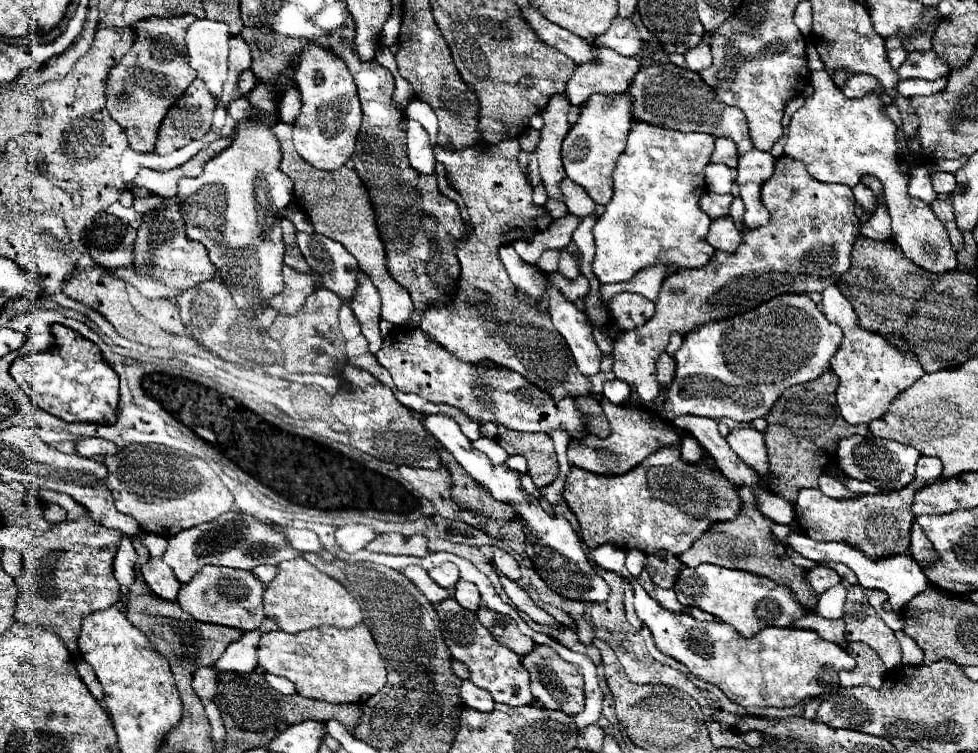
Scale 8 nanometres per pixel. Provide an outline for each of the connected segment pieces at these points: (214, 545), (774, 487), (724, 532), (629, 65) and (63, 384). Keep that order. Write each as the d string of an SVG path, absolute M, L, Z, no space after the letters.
M226 512L224 516L218 516L212 524L200 524L172 536L162 560L174 570L180 584L188 584L188 580L192 580L194 574L198 574L206 564L254 570L260 564L280 564L296 556L302 554L290 548L284 536L280 536L280 532L272 532L268 524L262 524L254 516L242 512Z
M824 372L824 376L812 382L784 390L766 416L768 426L764 430L764 440L770 464L770 476L766 478L766 484L774 494L786 498L792 504L796 502L796 496L802 488L818 488L818 478L824 474L824 470L838 464L836 450L842 438L854 434L868 436L868 424L852 426L840 416L836 388L838 376L834 372Z
M748 486L738 488L738 496L742 500L742 508L740 508L738 516L734 520L712 524L692 544L690 550L686 550L684 554L678 556L678 560L684 566L690 566L690 568L696 568L698 564L706 562L706 564L716 564L716 566L722 566L722 568L736 568L736 570L744 570L744 572L750 572L750 574L758 574L758 576L774 580L776 584L786 586L800 604L804 604L804 606L812 604L812 592L808 592L808 584L804 584L804 572L806 570L796 568L788 556L784 556L784 558L774 556L776 546L770 540L774 522L758 512L756 502L754 502L754 494Z
M592 44L592 46L596 52L594 62L576 66L576 74L566 84L566 94L570 98L570 104L574 104L574 106L582 106L592 94L622 94L622 92L626 92L634 74L640 70L640 60L626 58L606 46L596 46L596 44Z
M54 324L52 334L56 342L50 350L14 360L10 366L12 378L30 400L64 422L114 424L118 408L118 374L102 358L100 348L84 336L62 324Z

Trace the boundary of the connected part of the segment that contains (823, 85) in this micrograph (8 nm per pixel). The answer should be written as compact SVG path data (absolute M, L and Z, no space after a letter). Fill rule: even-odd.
M826 70L820 72L812 72L812 86L814 86L814 96L810 96L804 106L796 112L800 114L798 118L792 118L790 126L788 126L788 142L784 146L784 154L790 158L796 158L800 162L806 164L806 170L820 182L834 182L834 184L846 184L850 188L854 188L860 178L864 174L874 174L882 186L884 186L884 196L886 196L886 204L888 204L888 214L892 218L892 234L894 234L894 242L900 246L900 250L904 252L904 256L908 260L912 260L916 266L932 272L932 274L946 274L946 272L954 272L958 268L958 260L956 260L956 252L948 240L948 232L944 228L944 224L936 218L936 214L932 212L932 208L918 200L912 198L908 194L908 182L910 182L910 174L902 170L900 166L900 154L898 154L898 144L896 144L896 132L898 126L890 120L890 116L886 116L886 104L882 102L880 94L870 92L862 98L846 98L836 84L832 82L830 74Z

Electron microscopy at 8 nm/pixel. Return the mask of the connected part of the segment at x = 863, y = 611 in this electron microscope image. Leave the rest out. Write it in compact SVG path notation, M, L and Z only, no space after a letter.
M852 586L846 594L842 620L846 622L844 636L848 642L868 644L884 662L888 670L902 666L900 644L896 644L895 632L888 628L870 606L862 586Z

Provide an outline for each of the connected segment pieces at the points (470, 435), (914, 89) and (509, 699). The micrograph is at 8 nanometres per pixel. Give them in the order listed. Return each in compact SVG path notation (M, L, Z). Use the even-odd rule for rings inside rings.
M438 404L438 412L450 414L450 416L458 422L460 430L464 432L464 436L466 436L468 440L478 440L478 438L482 436L482 432L480 432L480 424L478 424L478 422L474 422L474 420L472 420L468 414L464 414L462 410L458 410L458 408L454 408L454 406Z
M902 80L900 82L900 94L902 96L920 96L920 94L936 94L942 92L946 88L946 80L934 80L934 82L926 82L926 80Z
M448 598L440 604L436 604L434 608L438 612L438 618L442 624L442 634L444 634L444 640L448 644L452 656L468 666L470 680L476 686L488 690L492 694L494 702L502 702L508 706L526 706L526 704L534 702L532 694L530 694L530 678L528 678L528 672L522 666L520 658L512 650L508 650L508 648L496 644L496 640L492 640L490 632L478 622L476 612L464 610L454 598Z

